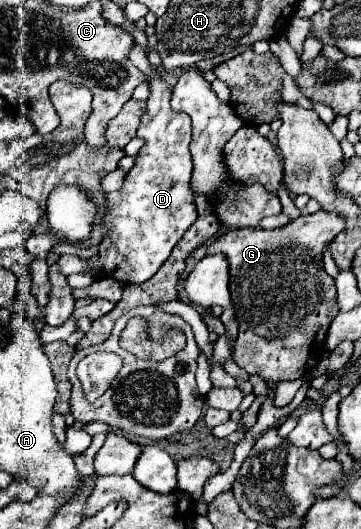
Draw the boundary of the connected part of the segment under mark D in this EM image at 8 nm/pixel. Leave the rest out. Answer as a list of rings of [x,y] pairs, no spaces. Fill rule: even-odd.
[[[138,44],[134,46],[130,58],[150,78],[148,82],[150,82],[152,96],[146,102],[148,110],[142,116],[142,124],[138,128],[138,138],[144,138],[146,144],[138,152],[136,164],[128,172],[128,176],[124,180],[124,186],[118,192],[112,192],[112,194],[106,196],[108,198],[106,204],[110,208],[110,212],[106,216],[106,226],[110,228],[110,232],[100,242],[98,256],[90,258],[88,262],[100,266],[98,276],[110,276],[110,278],[120,280],[124,284],[138,284],[138,282],[150,280],[158,272],[158,268],[170,256],[170,252],[176,246],[176,242],[194,224],[194,220],[196,220],[196,206],[194,206],[194,194],[192,194],[192,188],[190,188],[190,178],[192,178],[192,160],[190,160],[190,150],[188,150],[188,144],[190,144],[190,118],[184,112],[174,112],[170,108],[170,92],[172,92],[172,88],[150,66],[144,50]]]

